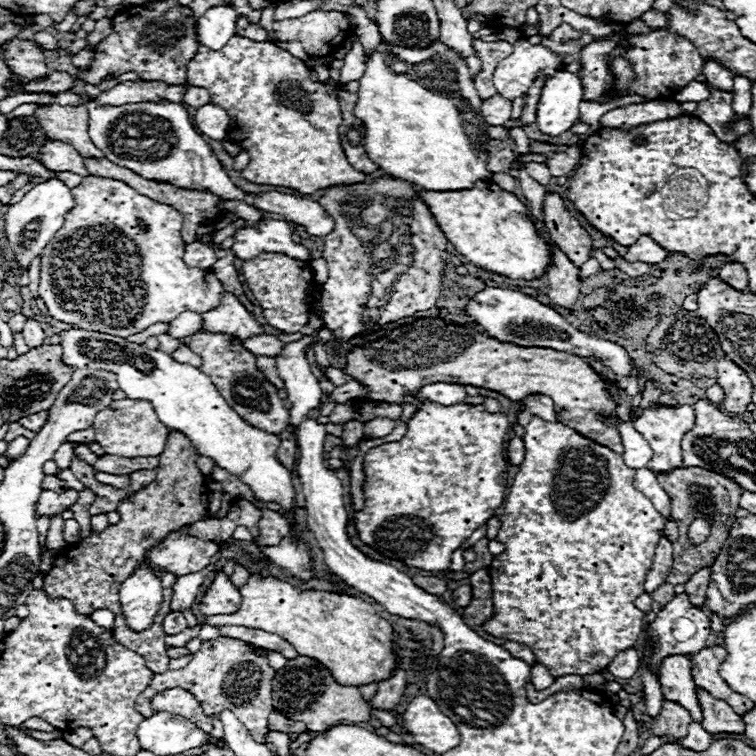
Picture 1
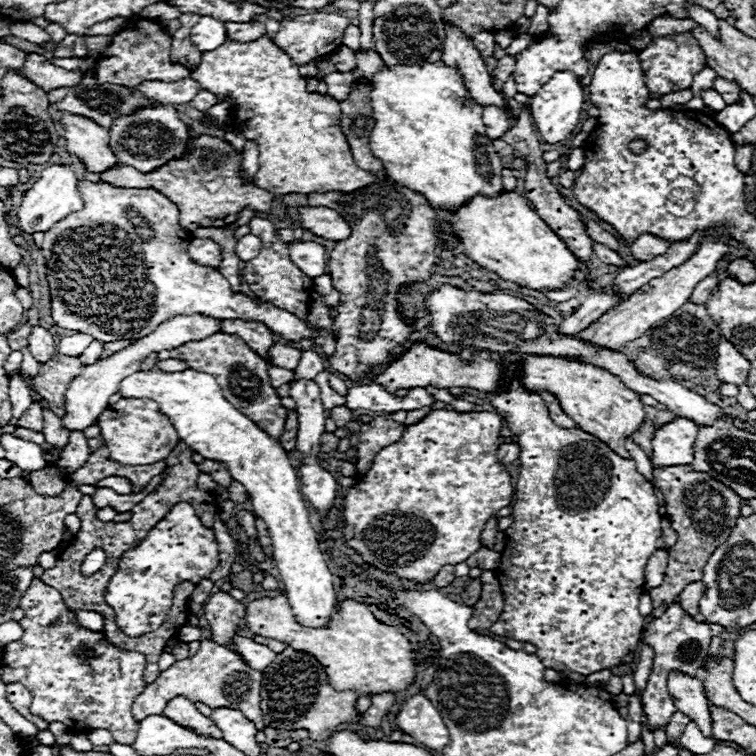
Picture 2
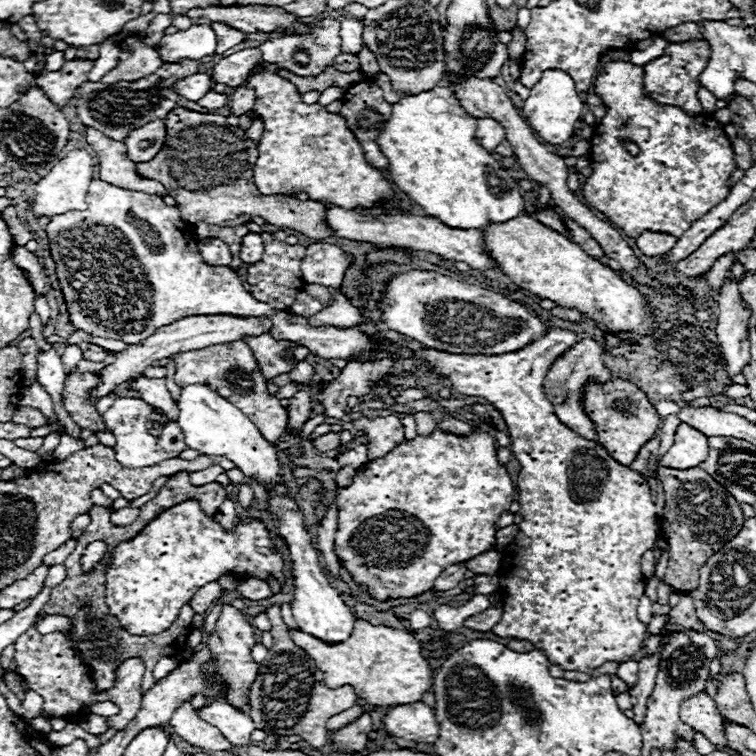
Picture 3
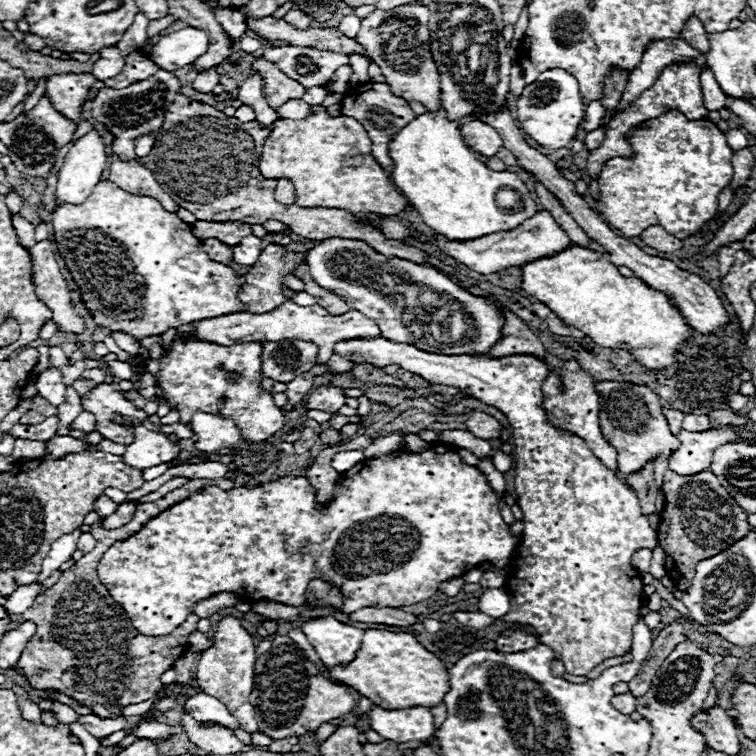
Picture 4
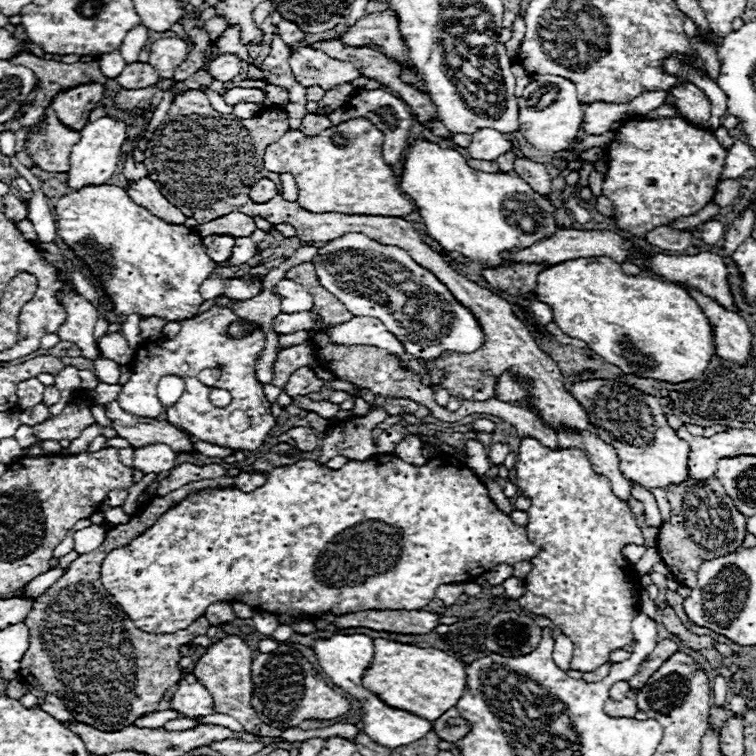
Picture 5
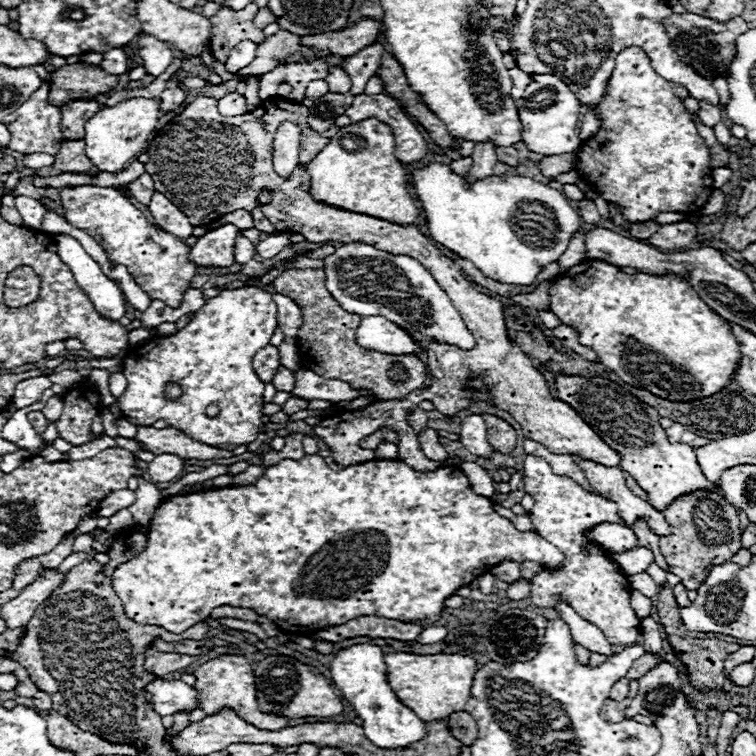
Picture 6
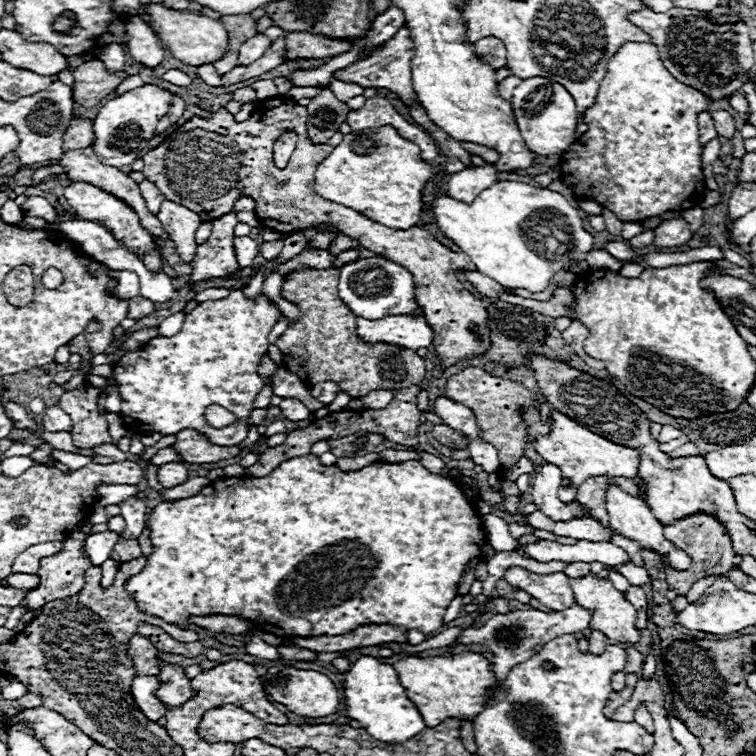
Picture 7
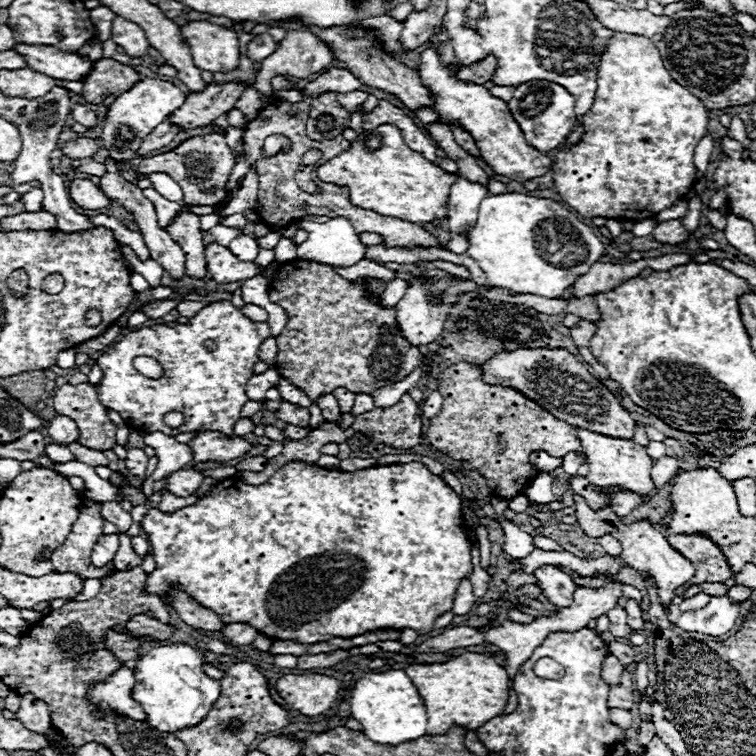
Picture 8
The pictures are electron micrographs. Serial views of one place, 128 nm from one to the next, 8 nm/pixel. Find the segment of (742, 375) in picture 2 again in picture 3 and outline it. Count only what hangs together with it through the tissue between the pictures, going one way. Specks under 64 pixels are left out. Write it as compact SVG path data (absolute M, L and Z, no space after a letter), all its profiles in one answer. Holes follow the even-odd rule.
M734 262L734 266L730 268L730 274L732 278L728 276L724 280L724 284L720 286L720 318L718 318L718 326L716 326L716 334L718 334L718 342L724 350L724 360L726 360L726 372L730 376L736 376L738 372L742 372L742 368L748 364L750 360L750 342L748 342L748 318L752 314L752 310L742 302L742 296L740 296L740 290L738 290L738 284L742 278L746 278L748 270L740 264L740 262Z

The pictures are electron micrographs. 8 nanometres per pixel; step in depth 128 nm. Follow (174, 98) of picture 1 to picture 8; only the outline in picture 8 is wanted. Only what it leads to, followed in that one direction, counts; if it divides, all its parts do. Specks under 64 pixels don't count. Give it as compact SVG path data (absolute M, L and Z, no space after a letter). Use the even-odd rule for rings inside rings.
M268 32L258 34L252 38L252 42L248 44L248 58L252 62L262 62L264 58L268 58L272 52L276 50L276 42L272 40L272 36Z

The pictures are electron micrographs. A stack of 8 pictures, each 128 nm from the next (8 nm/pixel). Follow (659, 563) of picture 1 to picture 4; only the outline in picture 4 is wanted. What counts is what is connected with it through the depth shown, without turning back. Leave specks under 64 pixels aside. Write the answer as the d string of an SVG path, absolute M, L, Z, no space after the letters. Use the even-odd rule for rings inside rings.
M644 548L644 550L638 550L638 552L632 556L632 564L636 566L636 570L648 572L648 568L650 568L650 558L652 558L652 550L650 550L650 548Z

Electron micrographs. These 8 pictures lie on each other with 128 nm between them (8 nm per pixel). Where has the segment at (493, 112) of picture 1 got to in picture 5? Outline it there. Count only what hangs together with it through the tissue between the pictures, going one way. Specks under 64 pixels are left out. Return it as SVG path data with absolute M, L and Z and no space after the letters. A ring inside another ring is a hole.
M484 128L472 134L472 142L468 146L470 158L476 158L476 160L496 160L508 150L512 150L512 144L504 138L504 134L492 128Z

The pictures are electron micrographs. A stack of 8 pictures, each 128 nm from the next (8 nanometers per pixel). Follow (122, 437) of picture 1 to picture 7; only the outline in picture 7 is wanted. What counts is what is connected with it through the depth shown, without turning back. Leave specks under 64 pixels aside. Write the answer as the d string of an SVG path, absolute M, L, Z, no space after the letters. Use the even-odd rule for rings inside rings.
M170 462L170 464L162 464L158 470L158 482L164 488L176 488L176 486L184 484L186 480L188 480L188 470L184 464Z

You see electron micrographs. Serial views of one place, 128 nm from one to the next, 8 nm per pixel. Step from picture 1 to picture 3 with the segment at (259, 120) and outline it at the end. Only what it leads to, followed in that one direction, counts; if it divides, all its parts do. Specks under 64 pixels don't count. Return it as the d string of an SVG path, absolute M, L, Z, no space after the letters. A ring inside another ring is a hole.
M246 48L236 54L230 54L228 58L222 58L214 66L214 74L212 74L214 84L228 84L234 88L240 86L248 78L250 70L256 66L260 58L262 56L258 48ZM270 64L268 74L258 74L248 80L248 88L254 88L258 94L254 112L264 120L266 128L258 146L260 156L254 166L258 190L262 194L306 192L310 200L334 204L344 210L392 202L392 184L378 168L368 164L362 144L346 126L346 120L320 104L304 104L294 84L280 78L276 70L278 68Z

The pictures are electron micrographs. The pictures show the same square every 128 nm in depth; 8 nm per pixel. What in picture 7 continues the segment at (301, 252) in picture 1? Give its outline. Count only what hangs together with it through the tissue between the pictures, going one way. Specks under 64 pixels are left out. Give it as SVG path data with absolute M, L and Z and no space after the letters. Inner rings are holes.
M234 236L234 252L238 258L240 268L248 268L252 266L256 254L258 254L258 244L256 240L252 240L250 236ZM360 258L354 264L346 264L340 268L340 298L348 302L350 310L356 316L378 320L392 314L406 314L416 310L414 298L414 282L408 270L394 264L388 258Z

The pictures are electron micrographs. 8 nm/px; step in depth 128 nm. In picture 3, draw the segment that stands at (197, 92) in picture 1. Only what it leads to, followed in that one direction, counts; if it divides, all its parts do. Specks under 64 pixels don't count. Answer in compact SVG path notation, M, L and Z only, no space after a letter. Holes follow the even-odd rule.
M210 92L204 98L200 98L198 104L204 106L204 108L208 108L208 110L218 110L218 108L222 108L222 106L228 104L228 96L226 94L218 94L218 92Z

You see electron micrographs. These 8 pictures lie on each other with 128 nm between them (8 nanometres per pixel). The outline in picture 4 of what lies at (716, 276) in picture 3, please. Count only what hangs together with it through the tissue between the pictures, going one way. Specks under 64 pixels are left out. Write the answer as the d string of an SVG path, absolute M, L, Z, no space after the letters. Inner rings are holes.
M736 240L736 242L732 242L732 244L726 244L726 246L722 246L722 248L718 250L720 276L724 276L724 274L730 270L730 266L732 266L732 262L734 262L734 254L736 254L738 250L742 250L742 240Z

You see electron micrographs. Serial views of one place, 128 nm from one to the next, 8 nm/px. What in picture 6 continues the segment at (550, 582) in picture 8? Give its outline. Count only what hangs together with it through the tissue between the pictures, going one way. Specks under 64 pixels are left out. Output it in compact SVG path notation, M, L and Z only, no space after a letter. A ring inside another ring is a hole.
M506 560L506 562L496 564L496 566L490 570L490 574L494 574L498 580L504 580L504 582L508 582L508 584L522 580L522 576L520 576L520 564L518 564L518 562L512 562L512 560ZM560 600L558 604L556 604L556 612L560 614L560 618L564 618L564 622L568 622L568 626L570 626L570 630L572 630L572 638L578 642L578 644L582 644L584 648L588 648L590 652L600 652L600 654L612 654L612 648L610 648L610 644L606 642L606 638L604 638L604 634L596 628L596 626L592 626L590 622L586 622L586 620L582 620L574 610L572 610L572 606L566 602L566 600Z

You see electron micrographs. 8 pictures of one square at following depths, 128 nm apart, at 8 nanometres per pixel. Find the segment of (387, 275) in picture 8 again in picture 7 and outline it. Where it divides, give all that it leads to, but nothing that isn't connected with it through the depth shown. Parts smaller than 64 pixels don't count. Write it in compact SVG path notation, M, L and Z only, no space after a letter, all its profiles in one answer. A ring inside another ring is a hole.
M306 246L298 256L288 260L286 264L278 266L274 272L284 276L284 274L300 270L300 268L332 268L334 260L336 260L334 254L328 254L328 252L310 252L308 246Z

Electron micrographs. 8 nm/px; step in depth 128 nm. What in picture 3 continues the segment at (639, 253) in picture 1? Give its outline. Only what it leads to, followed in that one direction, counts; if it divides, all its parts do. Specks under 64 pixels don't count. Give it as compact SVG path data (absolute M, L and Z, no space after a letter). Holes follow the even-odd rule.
M644 232L636 238L636 244L646 256L662 256L674 248L676 238L672 238L670 234L660 234L660 232Z

